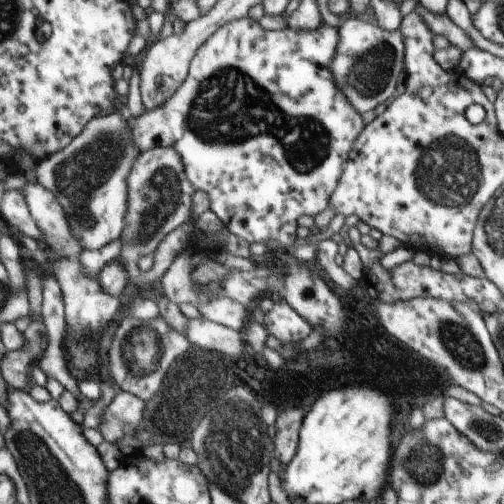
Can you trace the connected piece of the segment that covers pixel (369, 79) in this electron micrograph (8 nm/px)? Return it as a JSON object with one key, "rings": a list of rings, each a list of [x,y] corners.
{"rings":[[[343,18],[340,32],[340,45],[333,58],[332,72],[340,90],[348,96],[348,102],[360,112],[374,111],[384,100],[390,101],[390,96],[396,90],[396,80],[400,70],[402,52],[402,36],[400,30],[388,32],[377,24],[369,24],[360,18]]]}

